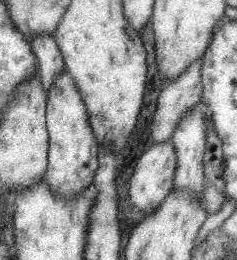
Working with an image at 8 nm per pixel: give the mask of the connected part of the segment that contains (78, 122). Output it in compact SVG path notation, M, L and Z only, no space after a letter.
M61 71L47 93L46 127L49 135L48 167L44 179L50 189L60 197L74 199L92 184L98 167L99 144L90 125L89 113L70 72Z

